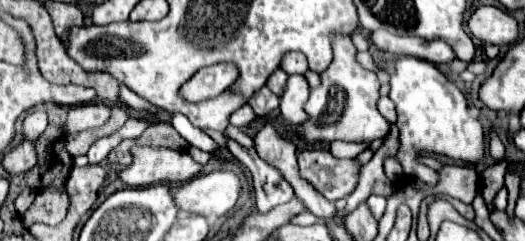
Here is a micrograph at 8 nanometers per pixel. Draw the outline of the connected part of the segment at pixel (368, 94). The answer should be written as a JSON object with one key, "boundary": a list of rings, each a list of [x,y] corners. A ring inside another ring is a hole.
{"boundary":[[[336,36],[334,40],[334,60],[322,72],[322,84],[318,88],[310,88],[310,98],[306,102],[308,120],[295,126],[288,124],[287,133],[302,136],[308,144],[314,142],[364,142],[372,144],[372,140],[386,138],[390,132],[390,122],[378,112],[376,102],[380,98],[380,82],[374,72],[362,68],[354,60],[356,48],[348,36]],[[338,88],[338,92],[336,92]]]}

